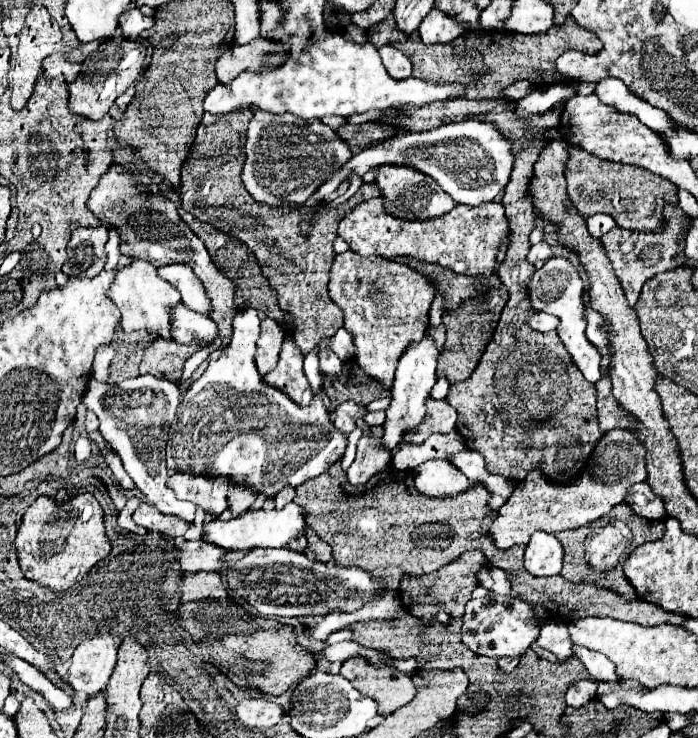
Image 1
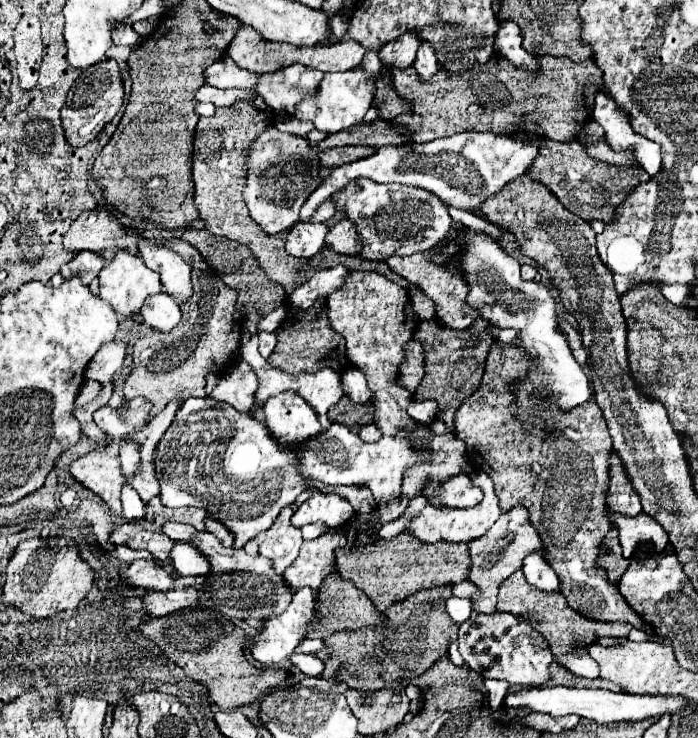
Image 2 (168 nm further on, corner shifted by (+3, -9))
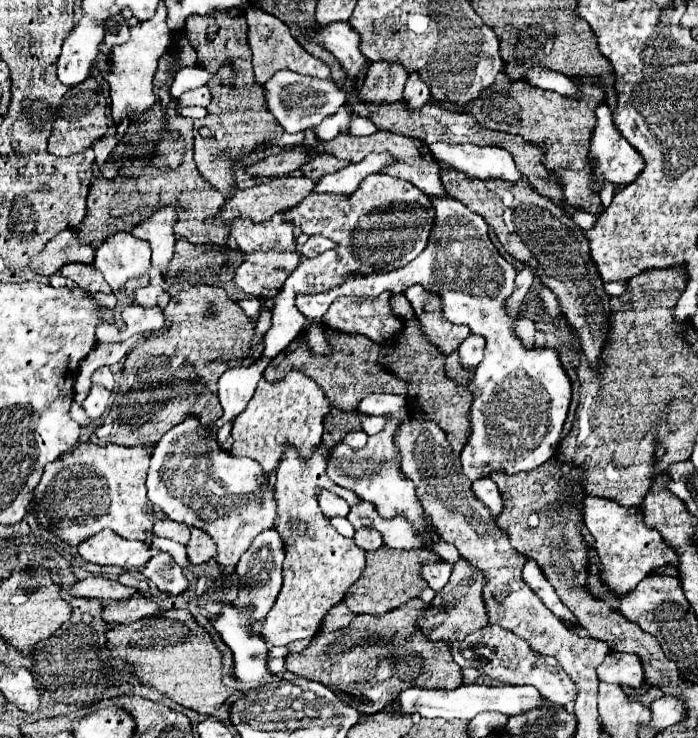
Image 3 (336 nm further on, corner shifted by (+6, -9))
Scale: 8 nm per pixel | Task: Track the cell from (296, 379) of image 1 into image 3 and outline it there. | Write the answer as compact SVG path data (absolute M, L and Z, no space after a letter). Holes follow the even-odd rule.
M321 449L315 451L311 463L303 463L301 459L295 459L295 451L287 451L287 459L283 459L275 477L277 481L273 495L277 501L277 519L273 527L283 539L285 561L279 599L275 601L275 607L267 615L259 633L269 647L315 637L325 615L333 605L343 601L349 587L365 569L365 551L359 549L353 539L341 537L317 505L315 495L321 489L329 489Z

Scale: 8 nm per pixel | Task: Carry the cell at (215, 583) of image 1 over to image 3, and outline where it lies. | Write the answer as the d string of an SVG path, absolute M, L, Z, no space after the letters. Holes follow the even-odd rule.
M135 595L131 599L115 601L115 603L103 603L103 621L105 623L133 623L143 617L151 617L159 613L159 607L153 599L145 599L143 595Z

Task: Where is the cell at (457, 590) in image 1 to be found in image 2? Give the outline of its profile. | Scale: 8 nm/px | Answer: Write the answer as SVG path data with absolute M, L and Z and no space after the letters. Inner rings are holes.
M440 585L416 591L404 601L390 605L384 615L386 623L378 629L362 629L356 633L334 633L326 639L326 647L316 655L324 661L322 677L336 677L358 691L376 691L398 677L422 675L442 653L448 653L448 641L456 639L458 627L446 611L446 599L452 597L452 585ZM344 665L348 671L338 675L336 669Z

